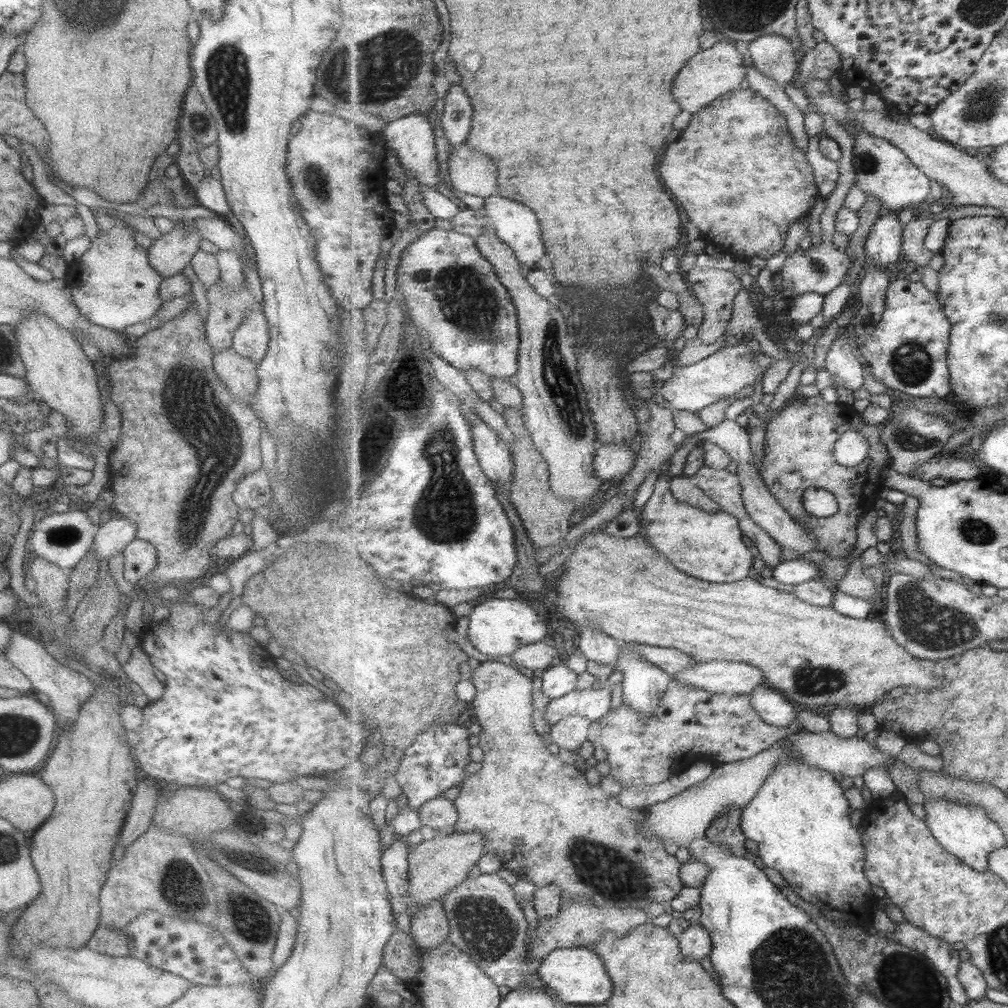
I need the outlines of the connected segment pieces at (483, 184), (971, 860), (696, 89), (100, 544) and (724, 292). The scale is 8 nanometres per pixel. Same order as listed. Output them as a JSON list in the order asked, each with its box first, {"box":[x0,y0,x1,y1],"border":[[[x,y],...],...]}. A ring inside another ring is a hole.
[{"box":[447,142,497,200],"border":[[[468,142],[459,146],[447,164],[453,189],[485,200],[497,195],[497,168],[493,160],[469,148]]]},{"box":[923,792,1007,870],"border":[[[929,792],[923,793],[925,798],[924,806],[927,811],[925,820],[932,830],[933,836],[945,847],[951,854],[957,855],[963,862],[973,866],[975,870],[987,870],[989,866],[989,854],[1005,848],[1007,839],[1004,830],[989,818],[985,808],[977,806],[967,806],[961,802],[949,802],[945,798],[937,798],[935,794]]]},{"box":[673,39,747,112],"border":[[[723,39],[719,44],[715,44],[713,48],[697,54],[697,58],[689,60],[685,70],[681,70],[681,74],[675,80],[673,94],[677,94],[677,100],[681,102],[683,110],[699,112],[709,102],[717,100],[719,96],[741,88],[745,76],[747,76],[747,68],[739,48],[735,46],[733,40]]]},{"box":[89,515,135,562],"border":[[[117,515],[98,526],[97,532],[93,534],[93,544],[89,546],[89,552],[94,558],[101,562],[108,560],[117,552],[124,552],[125,545],[135,539],[135,525],[133,521]]]},{"box":[686,266,743,344],"border":[[[697,266],[689,270],[686,277],[690,288],[695,291],[696,296],[704,306],[704,321],[699,327],[698,336],[701,336],[701,340],[705,344],[718,342],[727,334],[727,326],[729,326],[729,320],[731,320],[731,314],[734,310],[733,302],[735,302],[735,296],[738,292],[743,289],[743,284],[733,271],[713,267],[703,268]]]}]

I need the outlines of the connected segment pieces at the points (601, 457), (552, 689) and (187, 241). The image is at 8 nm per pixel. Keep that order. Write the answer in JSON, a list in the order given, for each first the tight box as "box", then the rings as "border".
[{"box":[593,443,636,480],"border":[[[607,443],[600,444],[593,460],[593,469],[599,479],[613,480],[619,478],[623,480],[633,470],[636,459],[633,447],[627,443]]]},{"box":[542,655,579,701],"border":[[[560,655],[556,663],[543,674],[542,692],[549,701],[557,700],[577,689],[579,674],[566,666]]]},{"box":[147,220,201,278],"border":[[[194,220],[177,221],[170,232],[153,239],[147,251],[149,266],[162,278],[177,275],[199,250],[201,235]]]}]

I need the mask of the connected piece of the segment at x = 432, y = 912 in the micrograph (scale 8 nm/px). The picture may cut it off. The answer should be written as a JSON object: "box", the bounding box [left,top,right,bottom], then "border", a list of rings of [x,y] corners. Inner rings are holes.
{"box":[411,901,451,948],"border":[[[431,901],[411,918],[411,933],[420,948],[437,948],[451,934],[446,910],[438,901]]]}

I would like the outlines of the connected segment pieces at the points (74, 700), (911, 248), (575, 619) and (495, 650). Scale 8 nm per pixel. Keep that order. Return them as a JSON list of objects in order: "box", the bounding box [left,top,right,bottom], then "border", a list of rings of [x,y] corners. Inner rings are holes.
[{"box":[3,632,96,728],"border":[[[14,632],[10,635],[11,639],[6,650],[3,652],[4,658],[19,672],[23,673],[32,687],[32,693],[43,693],[50,700],[49,706],[58,716],[59,728],[69,728],[73,724],[73,718],[77,718],[77,710],[93,695],[96,690],[93,684],[89,682],[83,673],[62,666],[55,661],[45,650],[41,641],[35,641],[33,638],[27,638],[23,634]]]},{"box":[903,215,935,266],"border":[[[923,215],[921,220],[911,220],[905,226],[903,250],[907,260],[918,266],[929,264],[929,260],[933,258],[933,251],[927,249],[925,238],[935,222],[931,215]]]},{"box":[553,529,944,709],"border":[[[600,529],[593,530],[584,534],[577,540],[577,544],[573,548],[571,555],[562,565],[561,575],[558,580],[555,581],[554,588],[558,594],[553,608],[559,610],[563,616],[575,624],[577,632],[587,626],[596,626],[596,628],[601,628],[604,632],[607,632],[609,636],[621,643],[648,644],[648,646],[677,648],[689,654],[692,658],[695,658],[698,663],[714,661],[746,663],[763,670],[768,686],[781,692],[790,702],[792,701],[799,703],[799,705],[805,705],[810,709],[823,706],[824,704],[836,706],[858,705],[860,708],[865,705],[873,706],[879,703],[881,699],[886,698],[887,694],[891,692],[893,688],[904,687],[909,691],[911,688],[919,690],[940,690],[942,684],[944,684],[943,676],[933,674],[932,663],[914,658],[903,646],[900,646],[900,644],[892,638],[884,622],[875,622],[874,619],[857,620],[857,618],[849,618],[849,616],[839,614],[839,612],[834,610],[831,606],[813,606],[813,604],[803,602],[795,593],[791,594],[785,590],[777,590],[769,586],[764,586],[758,581],[758,577],[756,576],[749,576],[737,582],[725,582],[725,584],[705,582],[685,571],[679,570],[667,557],[663,557],[661,551],[657,551],[653,545],[649,545],[649,542],[645,541],[645,538],[639,534],[634,537],[615,537]]]},{"box":[467,598,551,656],"border":[[[489,598],[474,607],[469,616],[470,624],[467,630],[469,642],[483,655],[512,656],[525,646],[541,643],[543,638],[551,634],[545,620],[531,608],[526,600],[509,600]]]}]

